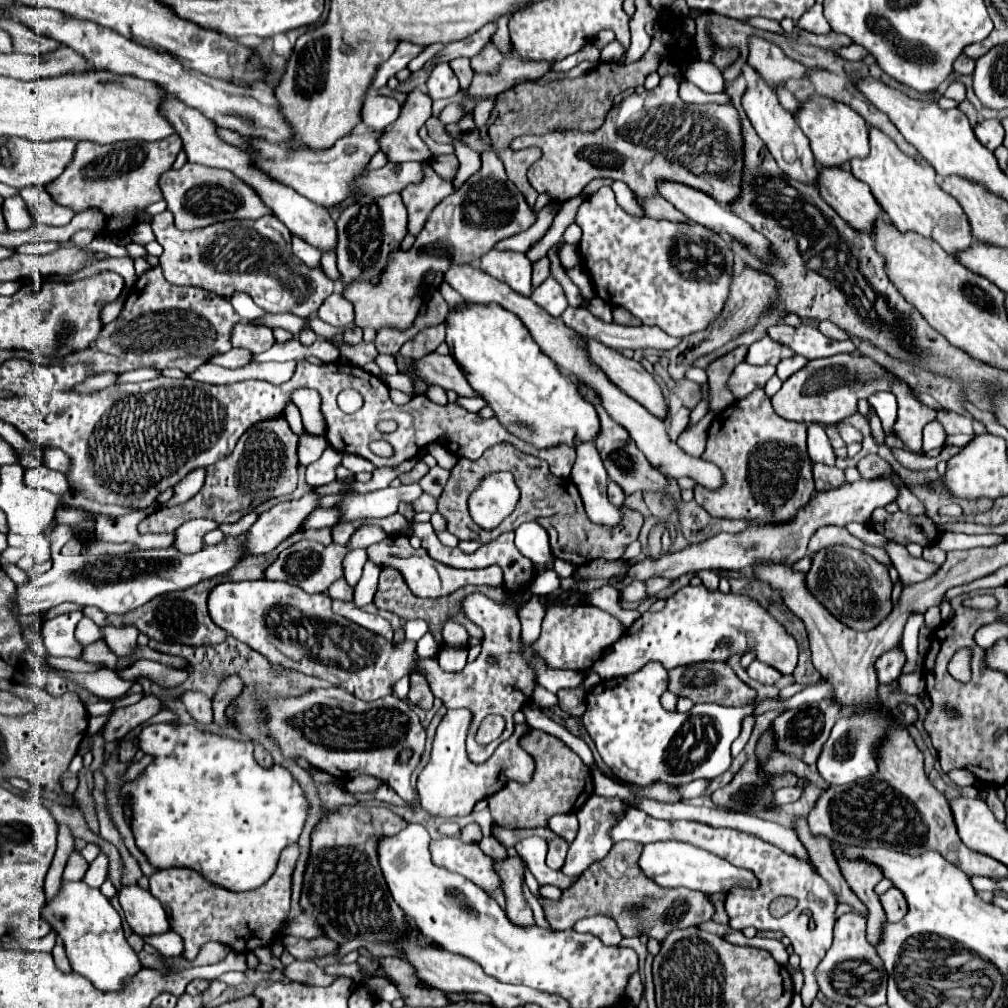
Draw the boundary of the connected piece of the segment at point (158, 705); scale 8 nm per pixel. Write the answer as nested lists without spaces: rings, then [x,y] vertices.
[[[144,695],[138,703],[116,709],[104,727],[104,733],[102,733],[104,741],[112,743],[122,739],[130,729],[146,723],[150,717],[154,717],[162,709],[166,709],[166,703],[154,695]]]

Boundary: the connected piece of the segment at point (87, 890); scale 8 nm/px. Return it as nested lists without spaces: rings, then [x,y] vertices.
[[[64,881],[58,897],[42,907],[42,917],[58,931],[58,937],[64,941],[72,969],[90,979],[96,989],[122,991],[124,979],[134,977],[142,969],[136,951],[124,937],[120,915],[110,905],[108,897],[100,893],[100,889],[92,889],[80,881]]]

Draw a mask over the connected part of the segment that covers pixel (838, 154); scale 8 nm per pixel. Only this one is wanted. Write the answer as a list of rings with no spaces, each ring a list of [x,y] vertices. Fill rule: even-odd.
[[[814,95],[802,105],[796,119],[798,119],[798,125],[804,131],[804,135],[810,139],[810,149],[814,153],[816,163],[824,169],[842,167],[844,163],[848,163],[856,157],[864,159],[870,153],[866,121],[844,103],[832,101],[822,95]]]

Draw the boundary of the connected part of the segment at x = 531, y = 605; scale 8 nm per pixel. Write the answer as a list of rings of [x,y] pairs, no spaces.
[[[532,597],[528,601],[528,605],[518,613],[520,621],[522,621],[522,633],[520,633],[520,643],[522,649],[530,649],[532,643],[538,641],[540,637],[540,623],[544,619],[544,607],[540,605],[538,597]]]

